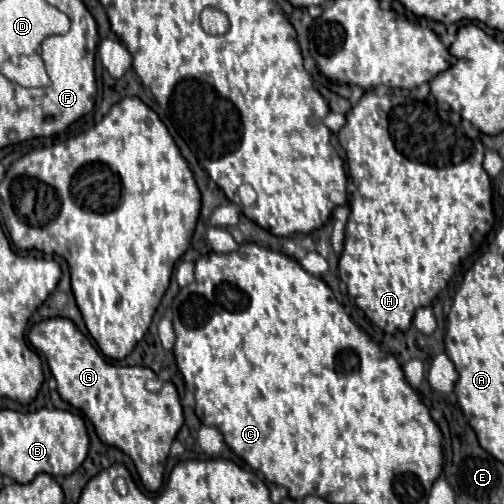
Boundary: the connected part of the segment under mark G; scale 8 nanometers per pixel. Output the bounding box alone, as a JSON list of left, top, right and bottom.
[28,316,184,492]

